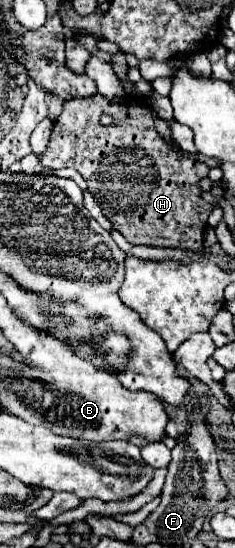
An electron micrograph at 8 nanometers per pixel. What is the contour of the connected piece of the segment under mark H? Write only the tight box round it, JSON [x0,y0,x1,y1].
[41,94,213,250]

